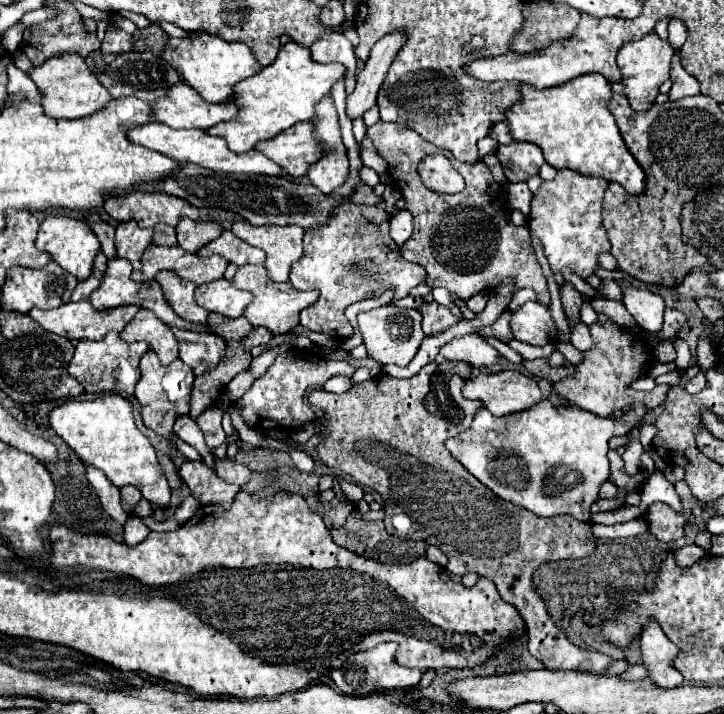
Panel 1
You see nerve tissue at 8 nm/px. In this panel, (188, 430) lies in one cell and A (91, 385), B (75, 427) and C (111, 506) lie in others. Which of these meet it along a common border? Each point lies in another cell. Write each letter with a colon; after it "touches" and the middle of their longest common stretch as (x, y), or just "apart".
A: apart
B: apart
C: apart

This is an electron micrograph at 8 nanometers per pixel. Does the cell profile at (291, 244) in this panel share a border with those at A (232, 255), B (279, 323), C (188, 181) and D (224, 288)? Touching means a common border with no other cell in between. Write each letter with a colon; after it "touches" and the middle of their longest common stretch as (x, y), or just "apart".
A: touches (250, 245)
B: touches (271, 278)
C: touches (273, 224)
D: apart

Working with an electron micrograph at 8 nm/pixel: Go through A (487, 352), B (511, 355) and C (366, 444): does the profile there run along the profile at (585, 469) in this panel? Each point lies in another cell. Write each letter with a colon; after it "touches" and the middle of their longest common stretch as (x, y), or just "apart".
A: apart
B: apart
C: touches (457, 459)

